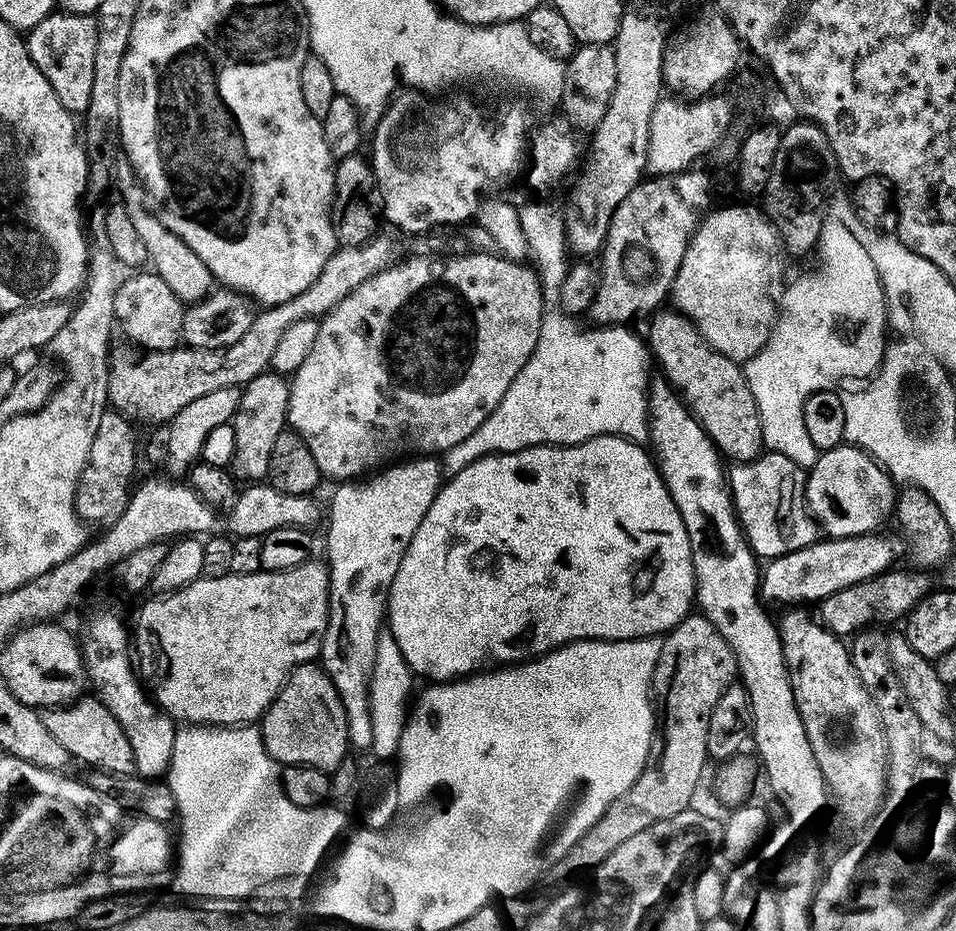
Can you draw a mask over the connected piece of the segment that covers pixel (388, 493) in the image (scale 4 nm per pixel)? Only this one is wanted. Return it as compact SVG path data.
M432 456L408 458L367 478L341 483L332 501L326 504L328 629L320 644L319 659L328 677L336 683L344 703L348 738L353 749L370 749L369 688L379 636L386 624L388 595L398 566L441 487L439 459Z

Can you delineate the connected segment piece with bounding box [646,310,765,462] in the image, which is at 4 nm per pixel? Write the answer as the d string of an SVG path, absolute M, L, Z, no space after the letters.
M660 310L651 317L652 325L646 332L646 344L651 355L664 371L663 379L671 384L688 406L692 417L711 438L717 452L729 461L754 460L765 451L762 422L759 421L758 406L750 390L744 369L726 354L714 350L702 338L700 331L692 325L692 319L675 310Z

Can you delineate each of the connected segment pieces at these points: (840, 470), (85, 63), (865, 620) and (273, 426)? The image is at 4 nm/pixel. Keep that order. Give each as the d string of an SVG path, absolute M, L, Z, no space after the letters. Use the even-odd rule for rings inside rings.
M843 443L829 452L820 452L807 473L808 485L802 488L807 510L829 539L871 535L895 511L897 487L880 464L867 452Z
M65 10L51 12L38 26L27 33L28 53L42 70L46 82L54 86L54 94L58 94L58 102L66 106L73 114L84 114L90 106L91 90L94 77L94 54L97 53L98 30L95 15L72 13Z
M889 570L879 576L873 576L870 580L864 580L861 584L855 584L849 588L843 588L841 592L830 594L824 600L819 601L819 619L832 633L841 638L848 638L857 630L863 629L871 620L879 616L885 616L888 620L896 620L907 617L921 599L930 592L928 586L929 576L922 570L909 570L910 572L896 572Z
M273 372L256 376L241 389L239 404L230 422L235 440L230 468L237 479L246 478L245 481L258 482L267 477L274 441L287 425L289 390L287 379Z

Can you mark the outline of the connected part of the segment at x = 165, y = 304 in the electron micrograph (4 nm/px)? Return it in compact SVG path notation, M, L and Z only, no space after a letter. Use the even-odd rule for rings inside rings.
M140 270L130 276L129 280L128 277L121 279L114 298L115 323L119 331L121 328L134 343L141 344L142 349L149 353L172 351L182 340L185 305L154 271Z

